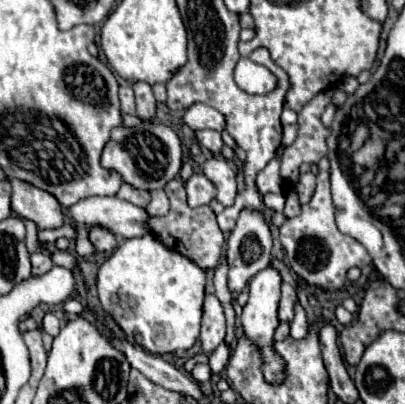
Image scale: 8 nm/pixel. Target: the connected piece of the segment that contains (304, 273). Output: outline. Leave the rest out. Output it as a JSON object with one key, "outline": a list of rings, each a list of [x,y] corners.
{"outline":[[[322,158],[318,162],[318,174],[316,174],[316,192],[308,204],[302,206],[300,216],[288,218],[280,226],[280,240],[286,250],[288,264],[292,270],[302,276],[308,284],[320,286],[320,288],[332,288],[338,290],[346,282],[346,272],[352,266],[364,268],[370,264],[368,250],[354,240],[352,236],[342,234],[336,228],[334,222],[334,206],[330,198],[330,180],[328,180],[328,158]]]}

